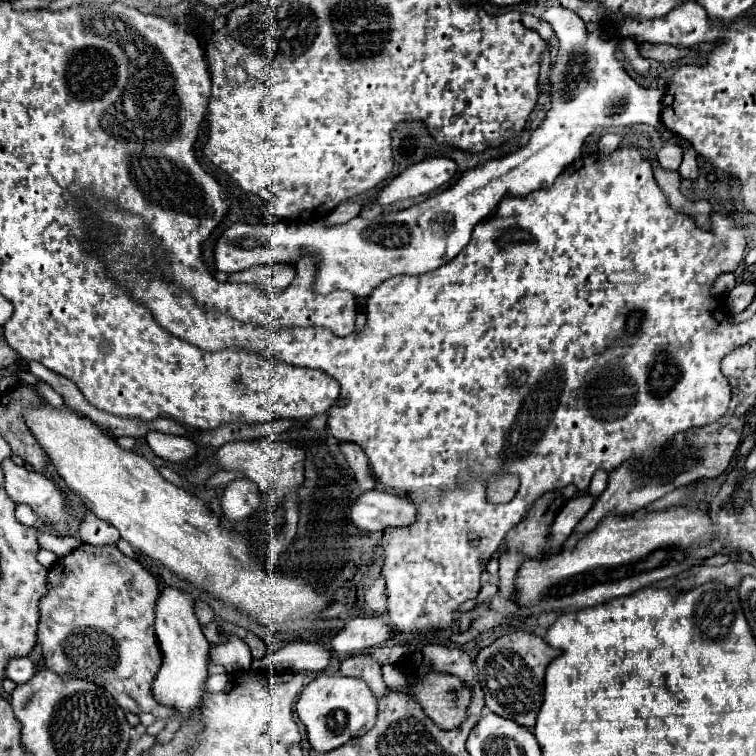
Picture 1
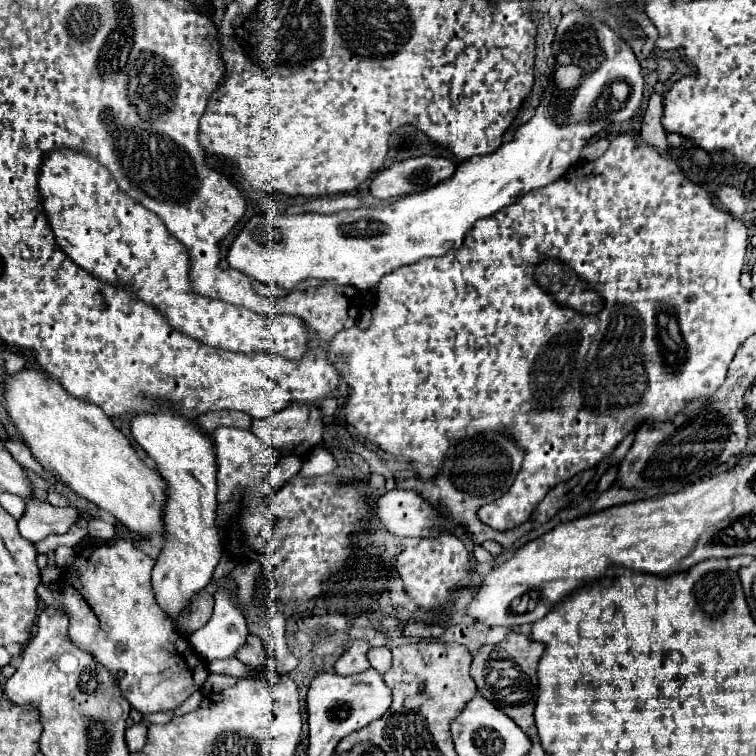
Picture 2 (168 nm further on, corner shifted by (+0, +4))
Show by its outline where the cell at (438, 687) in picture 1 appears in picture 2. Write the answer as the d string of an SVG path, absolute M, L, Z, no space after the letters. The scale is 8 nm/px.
M380 646L380 648L370 648L368 652L368 660L370 660L370 666L378 672L386 672L390 668L390 660L392 660L392 654L386 646Z

